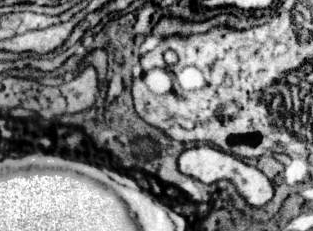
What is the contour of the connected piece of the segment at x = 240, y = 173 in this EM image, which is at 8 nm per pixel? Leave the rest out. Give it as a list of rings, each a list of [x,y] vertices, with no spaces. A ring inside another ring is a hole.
[[[202,145],[202,147],[194,147],[194,149],[186,149],[182,155],[180,155],[180,161],[178,161],[178,167],[184,175],[190,175],[190,177],[196,177],[196,179],[228,179],[236,185],[238,193],[246,199],[246,203],[254,209],[260,209],[264,207],[272,197],[274,197],[274,187],[270,183],[270,179],[258,171],[256,167],[250,167],[246,165],[244,161],[240,161],[238,157],[230,155],[230,153],[224,153],[216,147],[210,147],[210,145]]]

